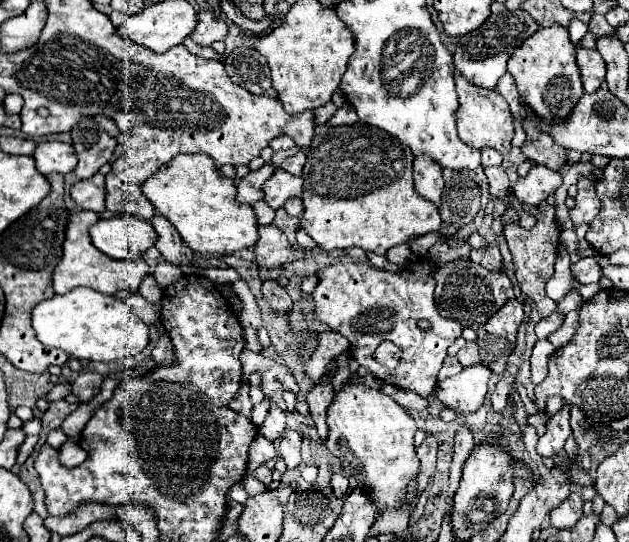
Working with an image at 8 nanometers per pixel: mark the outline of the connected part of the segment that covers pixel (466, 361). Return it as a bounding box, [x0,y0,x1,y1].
[457,342,481,368]

